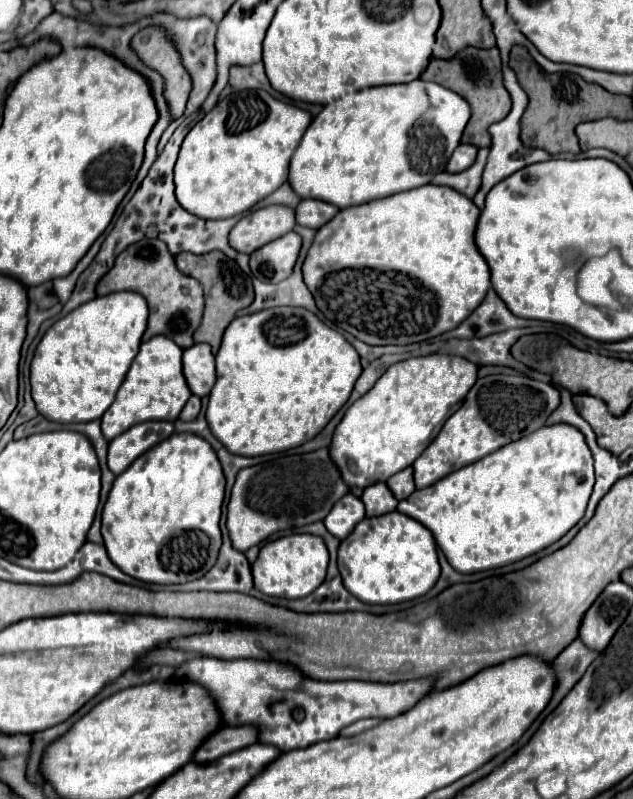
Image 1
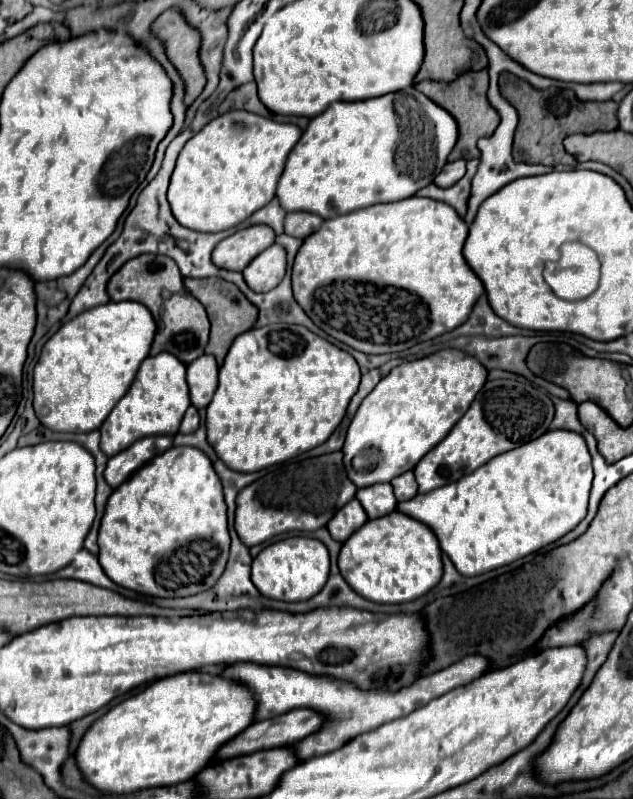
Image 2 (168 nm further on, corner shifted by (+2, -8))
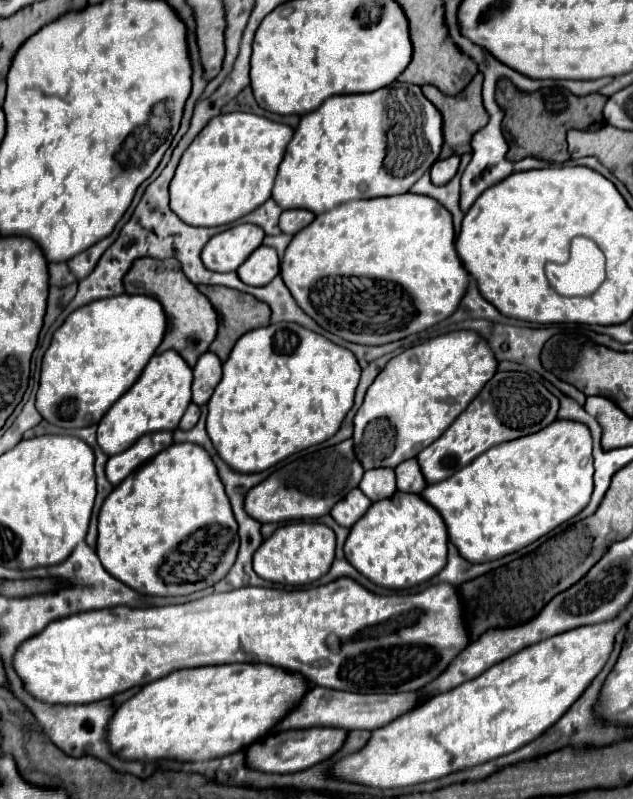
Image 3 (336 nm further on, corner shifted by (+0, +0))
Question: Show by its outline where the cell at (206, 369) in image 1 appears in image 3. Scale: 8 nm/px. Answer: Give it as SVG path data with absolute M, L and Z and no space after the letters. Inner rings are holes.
M205 352L193 368L193 402L203 406L221 380L221 360L213 352Z

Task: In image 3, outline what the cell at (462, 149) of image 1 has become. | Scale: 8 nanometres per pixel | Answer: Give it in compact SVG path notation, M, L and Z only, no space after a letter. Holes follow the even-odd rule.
M459 156L437 160L435 166L431 168L431 180L433 180L433 184L437 184L437 186L447 184L457 174L457 168L459 168Z

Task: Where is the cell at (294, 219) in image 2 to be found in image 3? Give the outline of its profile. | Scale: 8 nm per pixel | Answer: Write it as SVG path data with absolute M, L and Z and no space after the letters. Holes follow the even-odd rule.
M283 210L281 218L279 218L279 226L285 234L297 234L305 226L309 226L313 222L313 218L315 218L315 214L309 210Z

